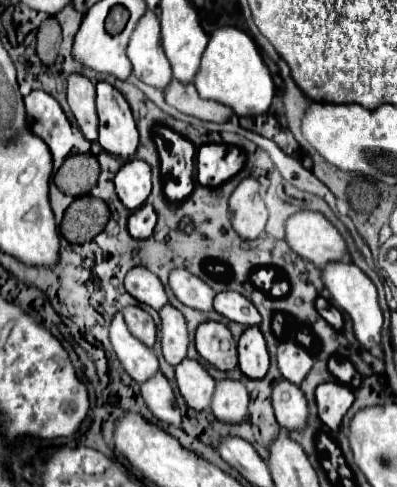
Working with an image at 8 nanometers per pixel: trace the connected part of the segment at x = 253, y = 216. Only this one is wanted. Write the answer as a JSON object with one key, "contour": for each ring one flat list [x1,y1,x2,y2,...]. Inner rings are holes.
{"contour":[[245,176,229,198,229,212,233,230,245,238,255,240,265,230,267,208,259,194,259,182,255,176]]}

